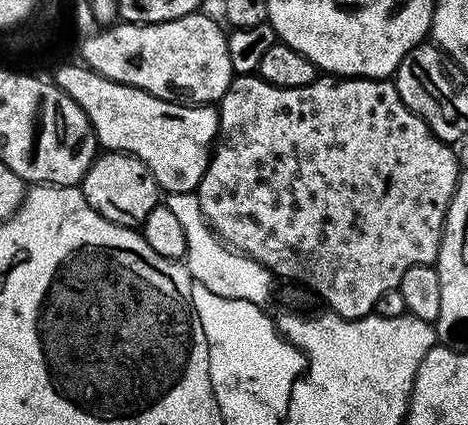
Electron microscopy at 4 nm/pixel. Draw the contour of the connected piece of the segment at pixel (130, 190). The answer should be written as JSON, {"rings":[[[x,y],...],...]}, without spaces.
{"rings":[[[122,151],[100,154],[91,164],[89,173],[85,173],[81,190],[85,201],[89,201],[101,217],[122,227],[142,228],[145,217],[161,203],[161,188],[153,173],[137,156]]]}

